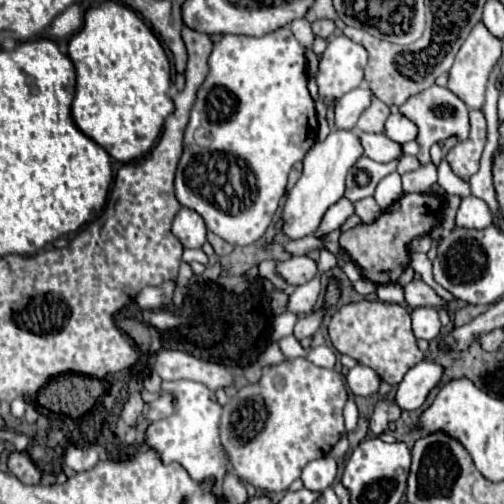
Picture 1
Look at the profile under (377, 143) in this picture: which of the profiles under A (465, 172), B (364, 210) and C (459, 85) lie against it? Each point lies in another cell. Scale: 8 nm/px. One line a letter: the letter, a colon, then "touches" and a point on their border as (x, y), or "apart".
A: apart
B: apart
C: apart

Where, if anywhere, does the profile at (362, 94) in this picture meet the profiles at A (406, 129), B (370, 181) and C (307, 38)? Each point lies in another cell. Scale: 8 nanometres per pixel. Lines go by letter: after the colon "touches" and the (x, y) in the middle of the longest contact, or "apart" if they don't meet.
A: apart
B: apart
C: apart

